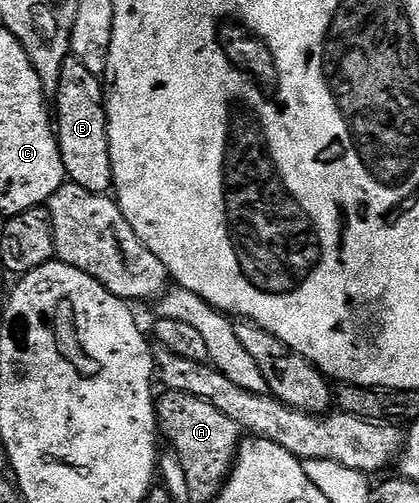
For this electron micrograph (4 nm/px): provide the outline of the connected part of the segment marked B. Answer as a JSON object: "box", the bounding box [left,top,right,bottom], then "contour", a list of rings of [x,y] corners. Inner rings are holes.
{"box":[54,58,114,193],"contour":[[[75,58],[65,60],[60,72],[54,95],[54,127],[64,163],[64,175],[71,183],[82,186],[82,190],[111,193],[114,185],[108,141],[108,109],[105,107],[106,89],[101,77],[86,70],[86,66]]]}

